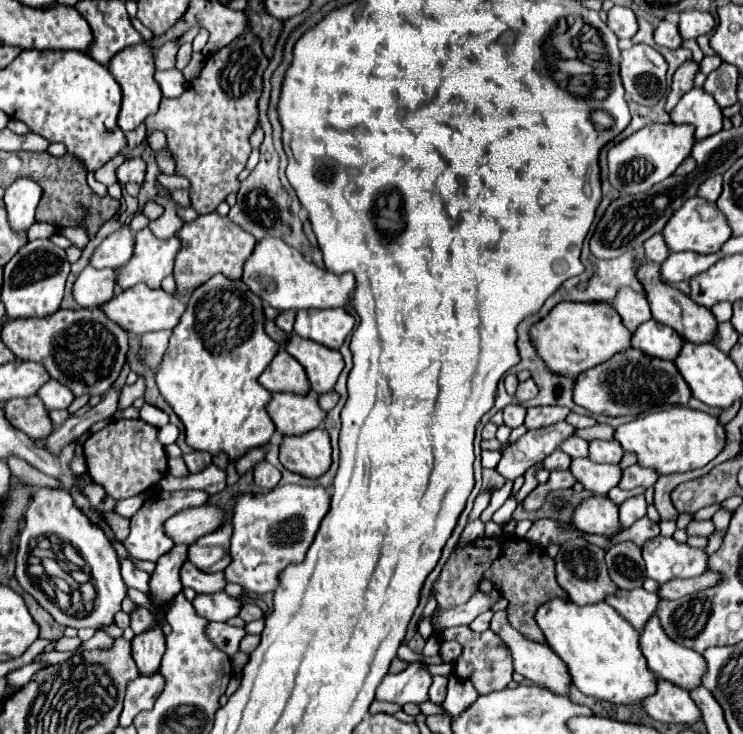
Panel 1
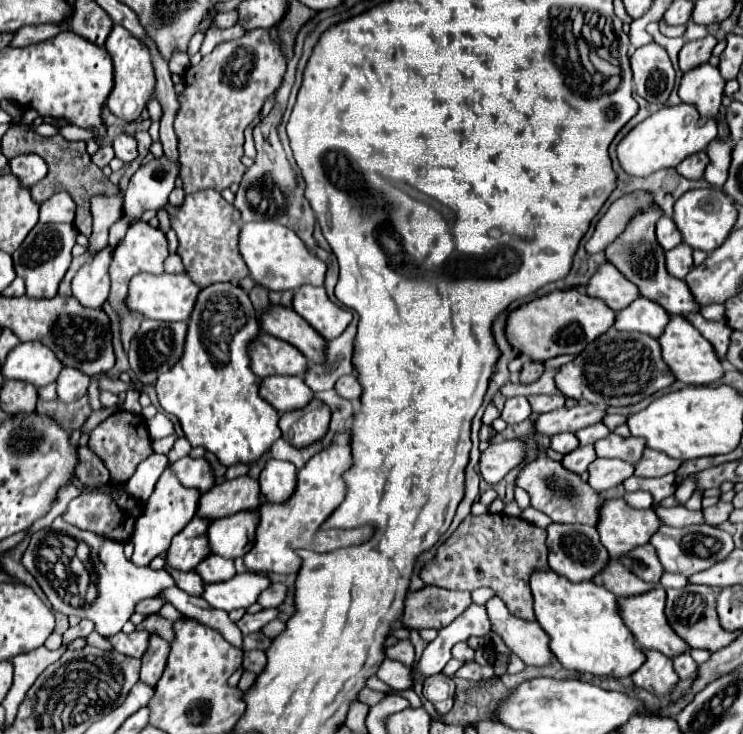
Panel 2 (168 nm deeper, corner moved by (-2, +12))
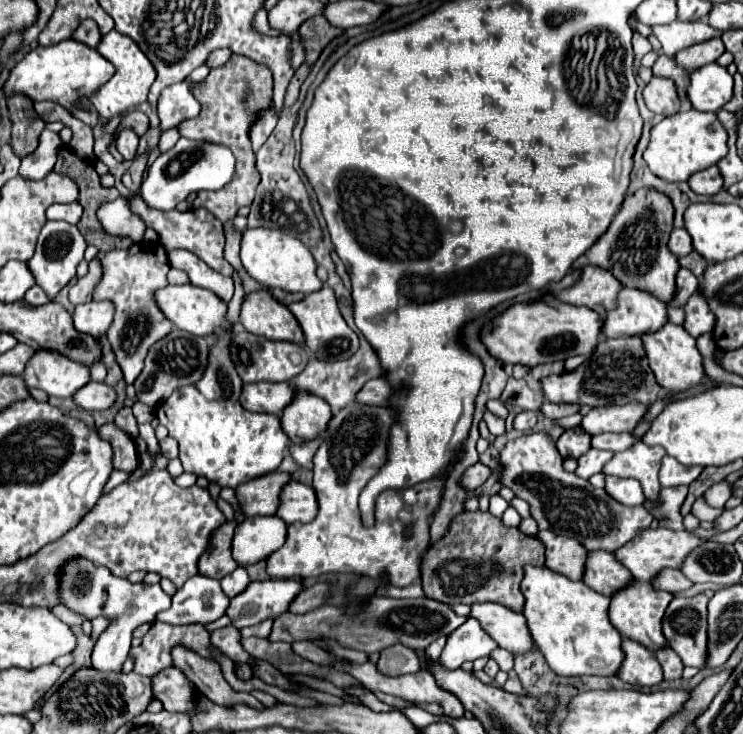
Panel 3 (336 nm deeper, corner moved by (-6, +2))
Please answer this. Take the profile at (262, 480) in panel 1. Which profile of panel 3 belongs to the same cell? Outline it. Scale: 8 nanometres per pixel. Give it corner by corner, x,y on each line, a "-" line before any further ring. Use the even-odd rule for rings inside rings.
290,480
280,494
276,516
282,518
286,524
290,522
310,522
314,520
314,514
318,510
316,494
310,486

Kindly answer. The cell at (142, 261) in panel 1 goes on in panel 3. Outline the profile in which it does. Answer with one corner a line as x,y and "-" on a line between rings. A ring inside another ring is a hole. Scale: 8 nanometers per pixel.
140,242
132,244
126,250
112,250
108,254
98,254
102,258
104,274
102,282
98,282
98,290
94,290
94,300
112,300
116,306
114,320
108,328
108,340
116,354
116,360
124,372
124,380
132,384
136,376
142,372
142,362
146,358
146,350
164,338
166,332
172,330
170,322
166,322
164,314
154,306
154,290
164,288
166,274
170,270
166,250
160,242

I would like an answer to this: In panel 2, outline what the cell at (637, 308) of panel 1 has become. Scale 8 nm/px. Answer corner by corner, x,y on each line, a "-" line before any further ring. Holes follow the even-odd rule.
604,262
588,280
586,294
592,298
604,300
614,312
620,312
622,308
626,308
632,300
640,296
640,290
636,284
626,280
618,272
618,268
614,268
610,262

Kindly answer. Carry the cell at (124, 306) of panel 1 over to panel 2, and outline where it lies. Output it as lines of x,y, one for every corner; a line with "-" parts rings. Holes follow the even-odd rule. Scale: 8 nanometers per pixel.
186,272
182,274
136,274
130,280
130,290
128,290
128,306
140,314
144,314
144,318
152,318
152,320
166,320
166,322
176,322
176,320
188,320
190,312
194,310
194,300
198,298
200,286
194,284
190,280
190,276
186,276

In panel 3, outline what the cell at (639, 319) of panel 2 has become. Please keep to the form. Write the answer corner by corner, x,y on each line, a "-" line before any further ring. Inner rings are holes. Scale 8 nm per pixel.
622,288
618,294
618,310
604,318
602,332
606,338
626,338
654,334
668,322
666,304
658,302
652,294

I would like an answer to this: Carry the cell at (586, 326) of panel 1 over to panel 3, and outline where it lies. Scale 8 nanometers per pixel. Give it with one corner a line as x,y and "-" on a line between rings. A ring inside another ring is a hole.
560,300
514,304
498,318
492,320
492,332
482,330
482,342
494,358
504,364
522,364
534,368
538,364
550,364
566,360
570,356
588,356
602,332
602,318
586,306
574,306

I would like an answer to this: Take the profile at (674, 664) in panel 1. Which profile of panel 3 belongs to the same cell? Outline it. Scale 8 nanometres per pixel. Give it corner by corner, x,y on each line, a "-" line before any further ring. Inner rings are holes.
636,580
636,584
630,586
630,590
622,590
622,594
614,594
614,598
610,602
610,610
608,610
610,622
614,624
616,630
620,630
620,634
624,638
644,644
650,652
662,650
668,646
668,640
662,634
662,618
664,618
664,612
672,598
674,596
670,592
658,592
650,584

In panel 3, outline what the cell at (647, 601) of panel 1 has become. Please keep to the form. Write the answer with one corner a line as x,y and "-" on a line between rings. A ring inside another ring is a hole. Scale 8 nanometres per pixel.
590,552
584,582
604,596
614,596
618,590
630,586
634,576
610,552

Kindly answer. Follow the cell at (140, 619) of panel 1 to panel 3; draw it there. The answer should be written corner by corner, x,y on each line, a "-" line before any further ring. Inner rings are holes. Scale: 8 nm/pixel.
174,646
170,654
172,654
174,666
180,668
186,674
186,678
190,678
190,682
198,688
198,692
206,694
212,702
218,702
224,706
228,706
232,702
242,702
242,704
248,704
258,710
264,708
264,704
258,702
252,694
234,692
230,688
230,684
224,680
218,662
202,658
188,646

